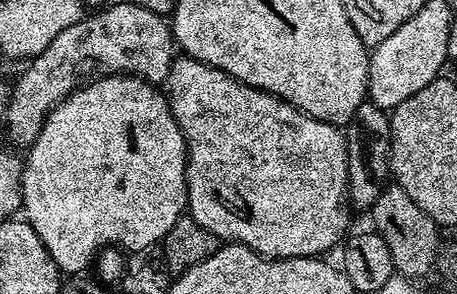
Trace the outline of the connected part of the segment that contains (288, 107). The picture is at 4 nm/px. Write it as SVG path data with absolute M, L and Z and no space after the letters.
M180 54L173 59L170 66L170 74L166 81L166 95L168 105L178 122L178 126L184 135L184 145L188 148L188 207L187 211L206 230L210 230L221 241L233 244L244 244L250 250L254 250L259 256L266 256L269 260L285 260L286 258L298 258L299 256L323 257L332 247L339 245L349 235L348 212L346 203L348 194L348 142L345 133L337 125L327 124L313 116L307 116L300 112L294 105L271 96L269 92L258 90L254 86L235 80L230 74L218 70L209 64L198 62L194 58Z

